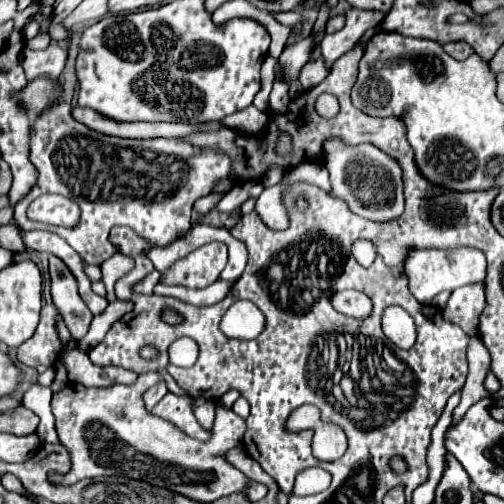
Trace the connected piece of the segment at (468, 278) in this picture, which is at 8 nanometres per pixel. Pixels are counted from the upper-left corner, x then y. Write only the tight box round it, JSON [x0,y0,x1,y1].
[405,249,487,303]

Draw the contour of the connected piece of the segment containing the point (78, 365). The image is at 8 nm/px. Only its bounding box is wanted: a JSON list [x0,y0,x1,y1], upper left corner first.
[59,347,137,387]

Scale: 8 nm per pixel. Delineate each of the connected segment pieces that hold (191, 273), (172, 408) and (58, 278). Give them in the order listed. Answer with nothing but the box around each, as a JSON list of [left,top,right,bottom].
[[163,243,227,289],[151,393,211,441],[49,255,93,341]]

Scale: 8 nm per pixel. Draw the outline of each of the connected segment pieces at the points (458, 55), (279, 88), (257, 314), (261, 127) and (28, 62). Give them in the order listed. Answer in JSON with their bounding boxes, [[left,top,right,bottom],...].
[[443,41,473,61],[269,77,289,113],[221,301,265,339],[223,105,267,135],[21,43,69,79]]

